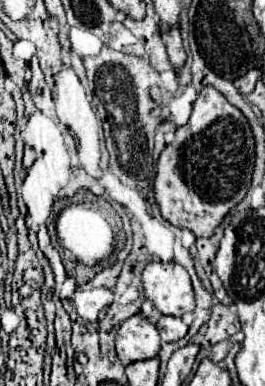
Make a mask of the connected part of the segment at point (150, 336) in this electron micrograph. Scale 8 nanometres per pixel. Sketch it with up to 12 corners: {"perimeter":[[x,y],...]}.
{"perimeter":[[143,314],[119,326],[117,358],[127,366],[155,358],[157,328]]}

